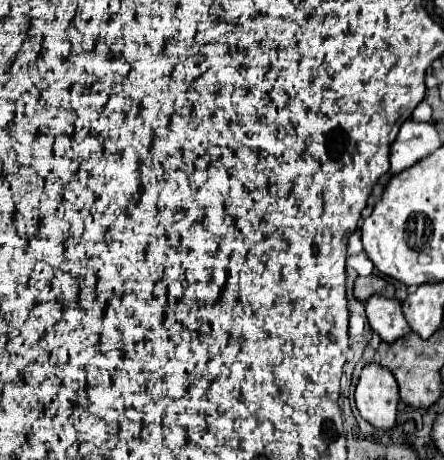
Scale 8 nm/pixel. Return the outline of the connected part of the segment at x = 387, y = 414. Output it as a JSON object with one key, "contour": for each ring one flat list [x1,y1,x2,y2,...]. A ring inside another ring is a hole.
{"contour":[[376,362,366,364,356,384,356,408,362,418,380,430,390,430,396,426,398,402,398,382,394,374]]}

